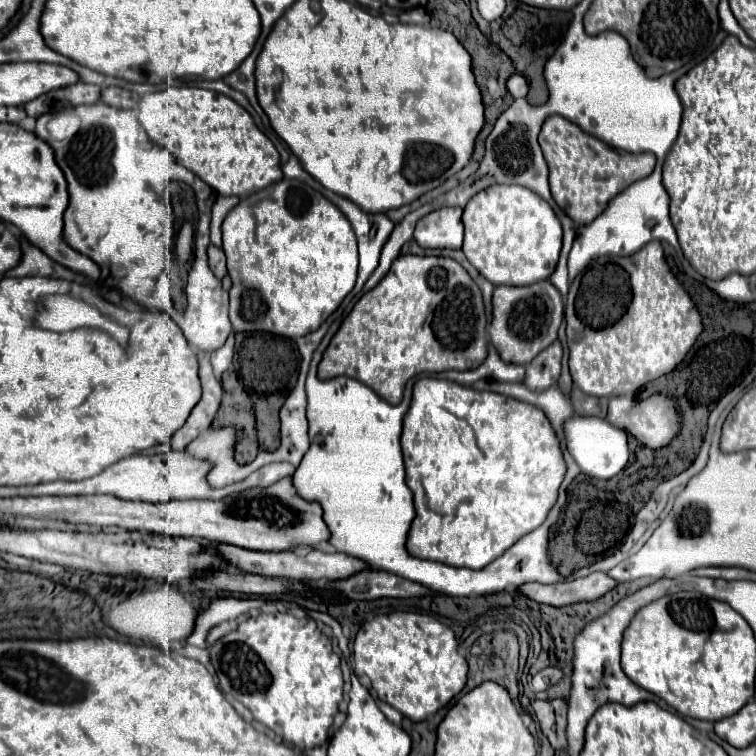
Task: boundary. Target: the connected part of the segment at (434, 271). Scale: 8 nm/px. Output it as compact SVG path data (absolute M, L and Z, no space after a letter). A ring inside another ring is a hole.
M400 255L386 277L368 293L360 297L350 315L344 319L318 365L320 379L334 379L340 375L360 379L372 387L382 399L396 405L404 395L408 379L418 373L438 373L446 369L476 369L488 351L488 317L482 293L472 283L472 277L448 257L418 257Z

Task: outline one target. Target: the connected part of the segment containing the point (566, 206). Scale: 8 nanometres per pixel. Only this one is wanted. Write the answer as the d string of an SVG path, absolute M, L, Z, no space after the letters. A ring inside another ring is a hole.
M548 117L540 131L540 147L544 151L546 163L550 167L550 191L560 209L576 223L592 223L620 191L638 179L648 177L654 171L656 157L652 153L628 153L602 143L602 153L598 139L584 133L578 125L564 117Z

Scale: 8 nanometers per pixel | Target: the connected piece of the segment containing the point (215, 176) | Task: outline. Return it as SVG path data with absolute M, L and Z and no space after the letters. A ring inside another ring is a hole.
M168 87L164 91L150 93L140 103L140 123L152 141L168 149L186 169L194 171L220 195L248 197L284 177L274 143L256 127L254 119L244 107L222 93L196 87Z

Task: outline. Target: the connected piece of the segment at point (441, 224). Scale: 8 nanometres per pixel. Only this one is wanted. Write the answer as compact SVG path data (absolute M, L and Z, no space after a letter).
M442 207L424 215L414 231L414 239L424 249L460 249L462 247L462 209Z

